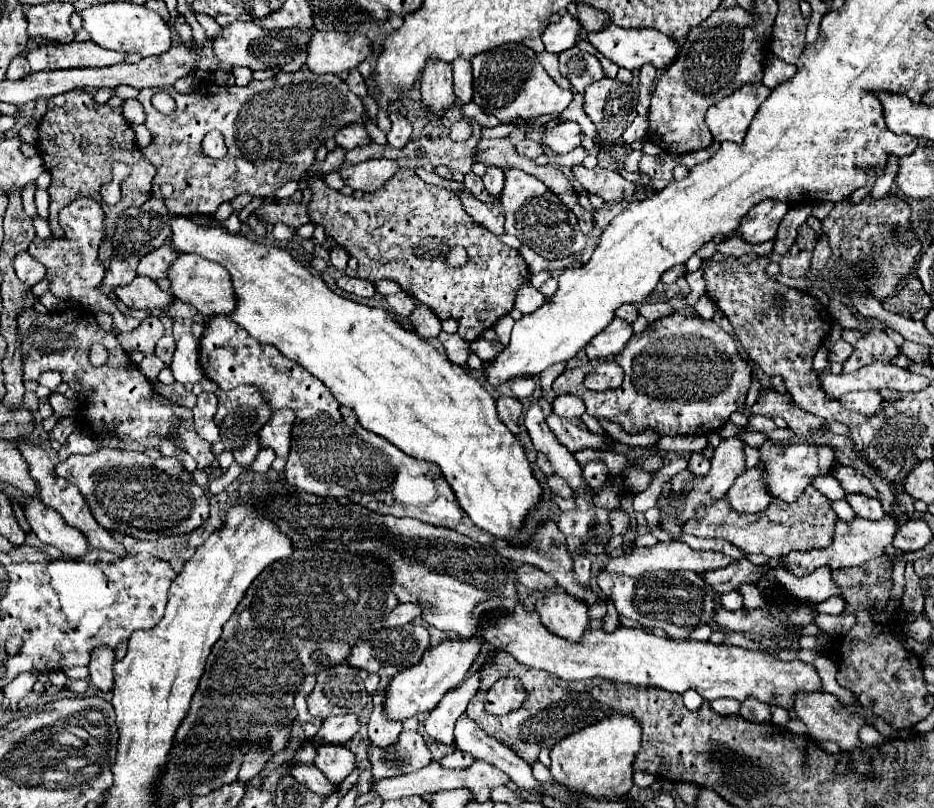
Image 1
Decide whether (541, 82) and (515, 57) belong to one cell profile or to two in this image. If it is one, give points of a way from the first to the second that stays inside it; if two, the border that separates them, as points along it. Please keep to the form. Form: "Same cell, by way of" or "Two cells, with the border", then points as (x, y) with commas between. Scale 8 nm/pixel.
Same cell, by way of (534, 74)

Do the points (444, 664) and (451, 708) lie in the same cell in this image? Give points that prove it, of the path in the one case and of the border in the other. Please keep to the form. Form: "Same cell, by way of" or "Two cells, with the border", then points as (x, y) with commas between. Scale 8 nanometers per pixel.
Two cells, with the border (429, 713), (439, 705), (447, 691), (454, 689), (468, 677)

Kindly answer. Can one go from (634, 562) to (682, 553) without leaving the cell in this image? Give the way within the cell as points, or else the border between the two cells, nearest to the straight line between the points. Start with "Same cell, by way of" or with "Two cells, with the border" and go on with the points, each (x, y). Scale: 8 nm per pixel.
Same cell, by way of (658, 557)

